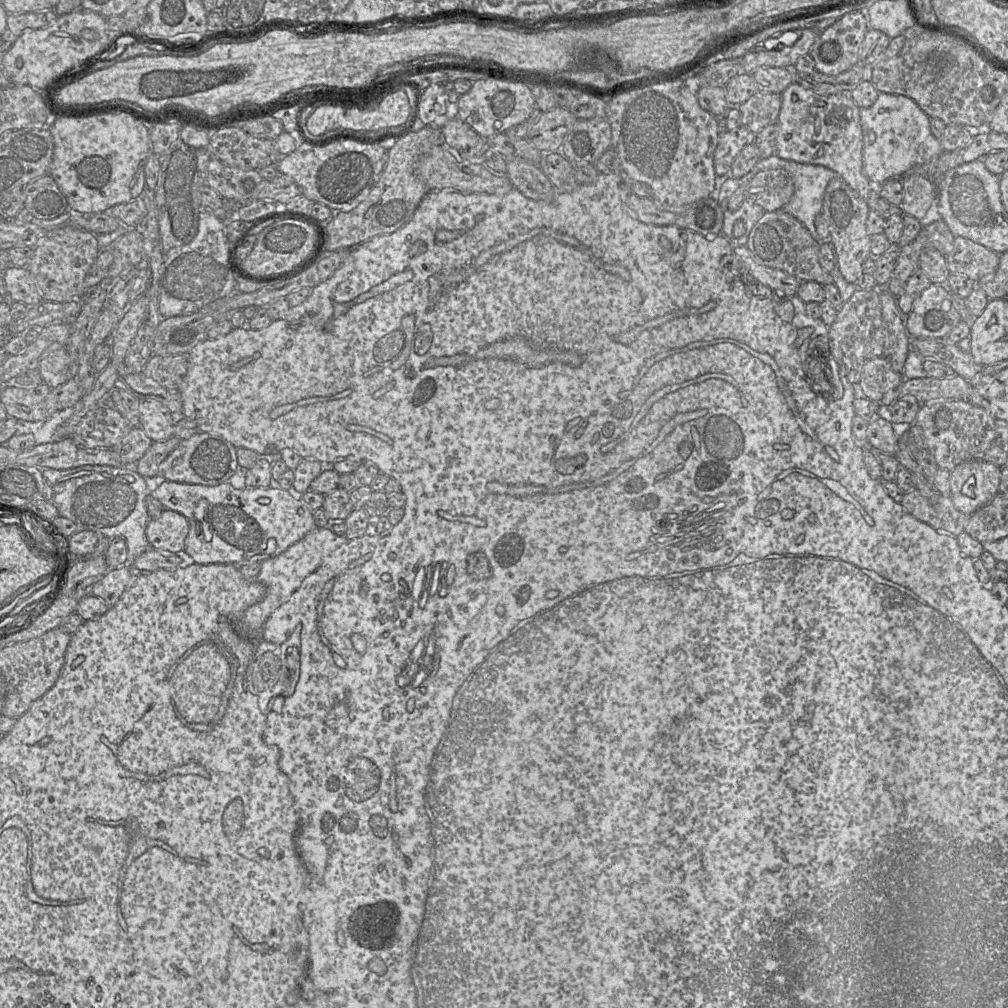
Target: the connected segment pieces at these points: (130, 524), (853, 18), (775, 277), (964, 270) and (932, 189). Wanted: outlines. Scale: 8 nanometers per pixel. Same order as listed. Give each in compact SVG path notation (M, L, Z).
M83 465L66 470L46 467L39 469L53 489L52 502L56 506L59 516L82 526L83 530L94 531L99 535L99 538L124 538L128 549L127 565L133 566L132 563L135 558L151 547L145 534L147 523L150 520L146 507L149 489L146 479L139 475L133 466Z
M860 11L844 14L819 33L810 48L815 70L837 75L859 63L859 49L868 25Z
M734 246L734 253L744 262L753 277L768 286L773 292L786 296L796 295L801 281L782 270L759 263L747 246Z
M961 236L954 238L952 251L945 256L951 274L960 274L973 282L995 272L999 254Z
M905 174L900 179L903 186L901 213L923 219L937 198L936 185L919 174Z

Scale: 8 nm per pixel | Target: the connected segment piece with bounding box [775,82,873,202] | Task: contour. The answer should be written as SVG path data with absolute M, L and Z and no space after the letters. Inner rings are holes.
M792 82L782 93L782 104L776 121L777 138L775 155L785 160L803 164L822 165L840 176L851 189L867 202L872 184L863 169L863 133L860 108L854 102L851 91L839 91L832 95L820 95Z

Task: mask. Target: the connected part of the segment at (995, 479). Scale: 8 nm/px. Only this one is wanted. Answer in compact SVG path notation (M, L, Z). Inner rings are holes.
M966 461L950 472L950 498L966 515L989 503L999 492L1001 469L985 461Z

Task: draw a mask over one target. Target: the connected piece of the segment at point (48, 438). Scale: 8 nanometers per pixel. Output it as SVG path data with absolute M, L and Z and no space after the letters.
M69 407L54 412L50 417L41 421L18 420L16 434L32 434L36 444L54 442L58 437L58 426L65 422L74 413L74 408Z

